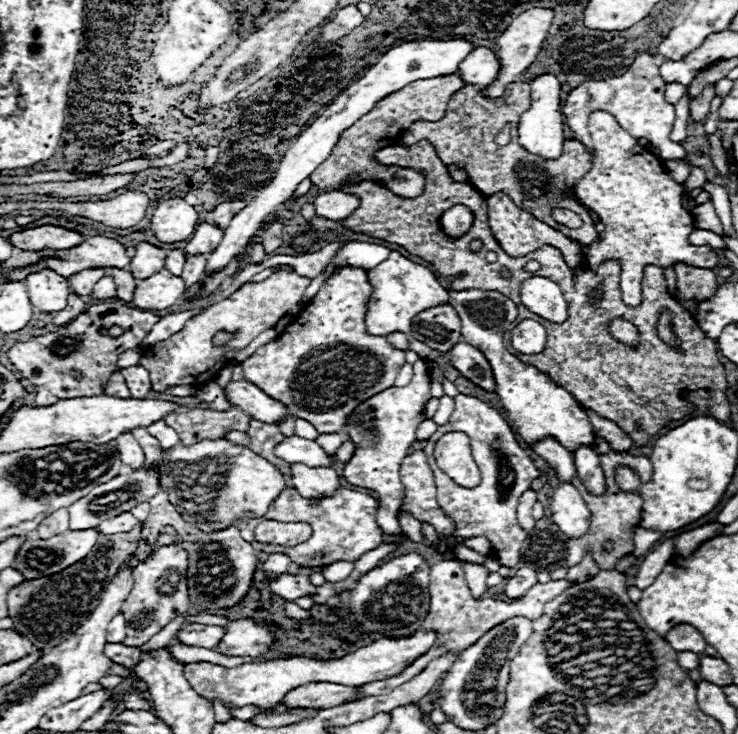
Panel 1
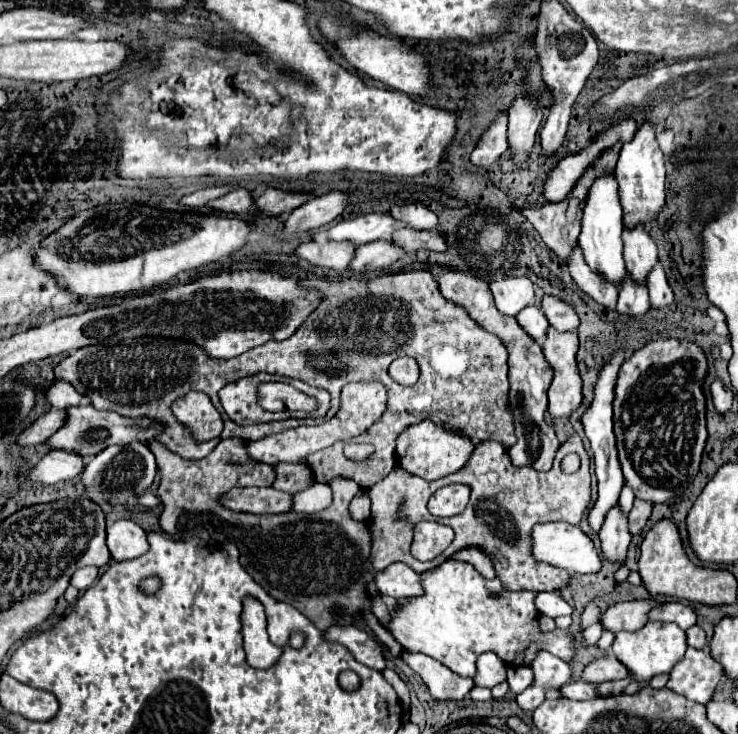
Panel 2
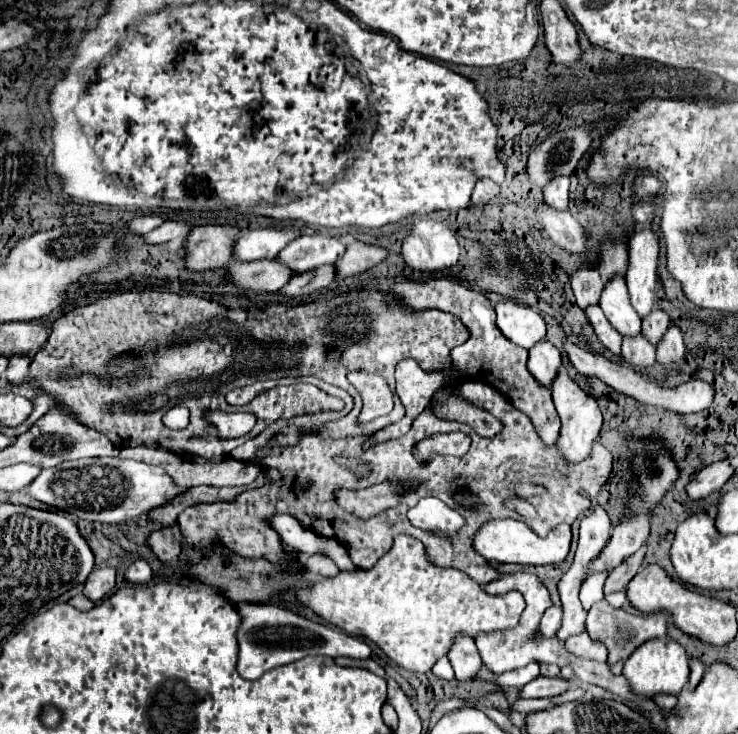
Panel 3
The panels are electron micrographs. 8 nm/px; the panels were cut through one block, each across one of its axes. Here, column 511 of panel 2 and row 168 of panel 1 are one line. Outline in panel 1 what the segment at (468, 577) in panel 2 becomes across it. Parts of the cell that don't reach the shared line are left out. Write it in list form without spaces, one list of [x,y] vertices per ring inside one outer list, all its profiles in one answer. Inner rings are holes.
[[[610,112],[590,114],[590,134],[596,144],[596,156],[592,158],[592,168],[578,180],[576,196],[598,212],[606,230],[600,234],[596,244],[588,246],[586,260],[592,268],[604,258],[618,258],[622,262],[620,290],[622,300],[630,306],[642,304],[640,280],[646,264],[656,264],[660,268],[684,262],[698,268],[716,268],[718,256],[710,246],[692,246],[688,236],[694,230],[692,214],[682,208],[684,186],[678,184],[670,174],[666,174],[660,160],[656,160],[644,146],[638,144]]]

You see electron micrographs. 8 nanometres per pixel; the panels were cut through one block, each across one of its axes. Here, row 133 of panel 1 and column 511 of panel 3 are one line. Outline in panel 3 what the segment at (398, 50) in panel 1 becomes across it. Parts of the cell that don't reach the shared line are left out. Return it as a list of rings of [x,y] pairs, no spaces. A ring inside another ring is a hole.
[[[510,300],[498,302],[496,314],[498,314],[496,324],[500,332],[510,342],[514,342],[516,346],[522,346],[524,350],[530,350],[530,346],[546,338],[546,324],[542,316],[524,304],[516,304]]]

